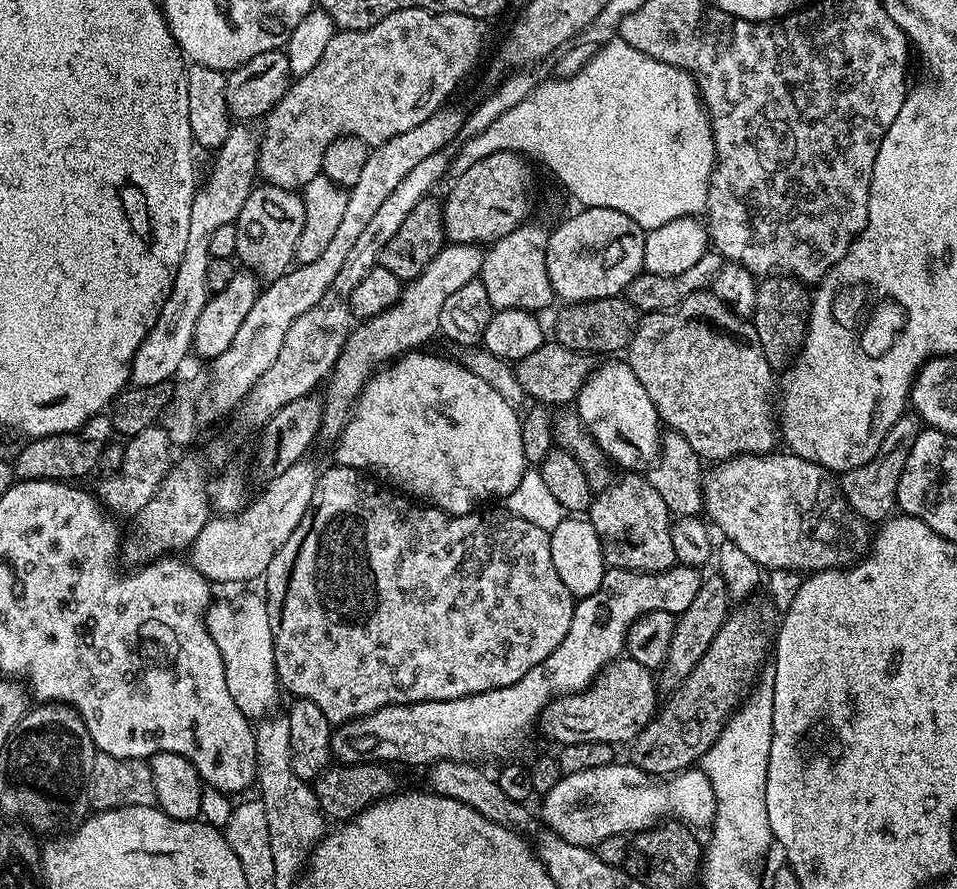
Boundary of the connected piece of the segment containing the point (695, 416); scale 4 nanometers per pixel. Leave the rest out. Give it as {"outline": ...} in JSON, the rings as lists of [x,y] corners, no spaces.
{"outline":[[[711,290],[690,294],[690,298],[686,298],[673,308],[667,308],[661,312],[643,313],[638,326],[634,330],[634,338],[627,346],[626,363],[634,370],[634,378],[638,378],[638,382],[642,382],[642,387],[645,388],[646,394],[650,394],[650,402],[654,402],[661,421],[671,431],[682,434],[682,438],[686,438],[686,442],[690,442],[690,450],[694,450],[701,461],[719,462],[728,460],[731,456],[762,456],[777,447],[778,416],[774,411],[774,380],[772,384],[774,370],[762,350],[762,342],[758,339],[758,330],[753,326],[751,319],[736,315]]]}

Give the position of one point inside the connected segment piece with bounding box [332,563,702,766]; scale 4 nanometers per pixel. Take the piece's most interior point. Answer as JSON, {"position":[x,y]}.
{"position":[493,725]}

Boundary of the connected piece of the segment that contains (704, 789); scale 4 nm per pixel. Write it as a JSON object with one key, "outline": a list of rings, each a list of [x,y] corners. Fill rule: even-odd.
{"outline":[[[613,762],[611,764],[603,764],[594,770],[582,770],[578,774],[570,774],[569,776],[561,775],[558,786],[554,786],[554,790],[543,793],[542,800],[544,805],[541,806],[540,812],[544,815],[543,823],[551,828],[553,832],[557,832],[562,838],[566,838],[572,844],[583,844],[585,846],[594,846],[598,842],[602,842],[602,838],[610,838],[611,836],[628,836],[637,832],[645,832],[648,828],[654,828],[657,824],[671,818],[680,821],[681,824],[687,824],[693,830],[707,829],[711,825],[712,820],[716,817],[716,795],[714,794],[714,786],[710,786],[710,778],[706,778],[703,770],[685,770],[675,773],[671,778],[653,778],[648,776],[642,770],[638,770],[631,762]]]}

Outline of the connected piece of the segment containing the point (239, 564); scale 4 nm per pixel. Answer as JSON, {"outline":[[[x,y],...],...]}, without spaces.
{"outline":[[[307,459],[299,460],[290,470],[271,477],[267,481],[268,489],[239,512],[230,515],[215,515],[202,526],[202,534],[194,538],[190,546],[190,563],[198,574],[202,574],[213,585],[244,584],[247,580],[259,581],[270,566],[270,558],[298,530],[302,514],[310,506],[318,468],[308,464]]]}

